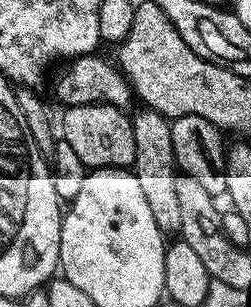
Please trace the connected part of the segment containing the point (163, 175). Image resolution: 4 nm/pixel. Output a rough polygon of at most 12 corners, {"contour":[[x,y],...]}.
{"contour":[[132,112],[131,173],[155,225],[180,232],[170,120]]}

